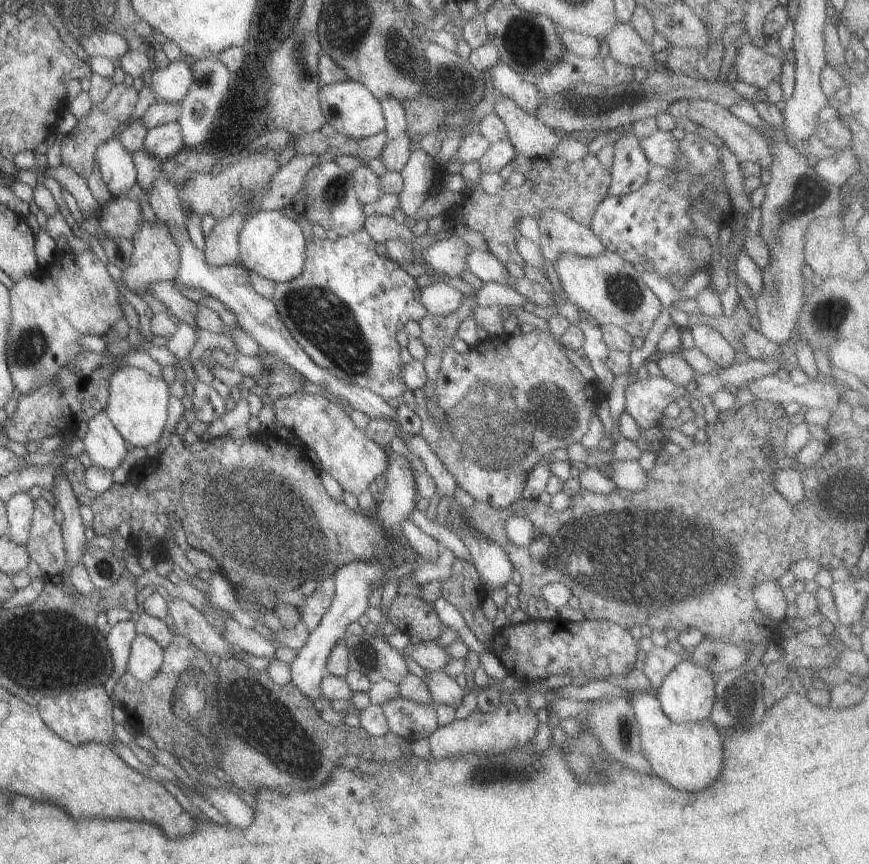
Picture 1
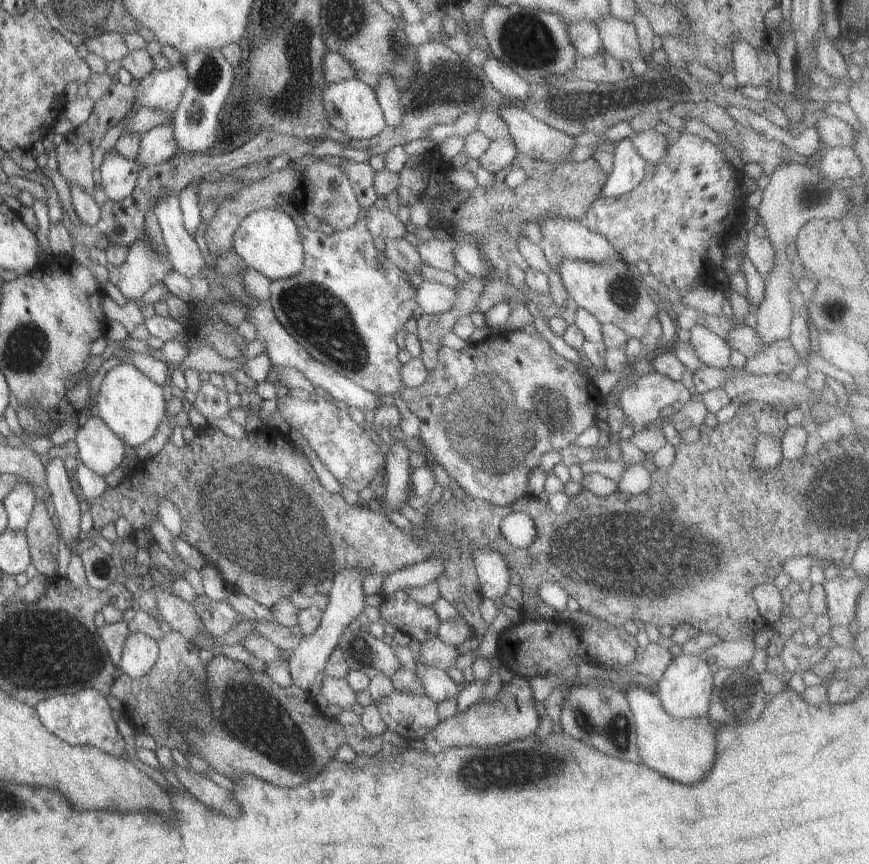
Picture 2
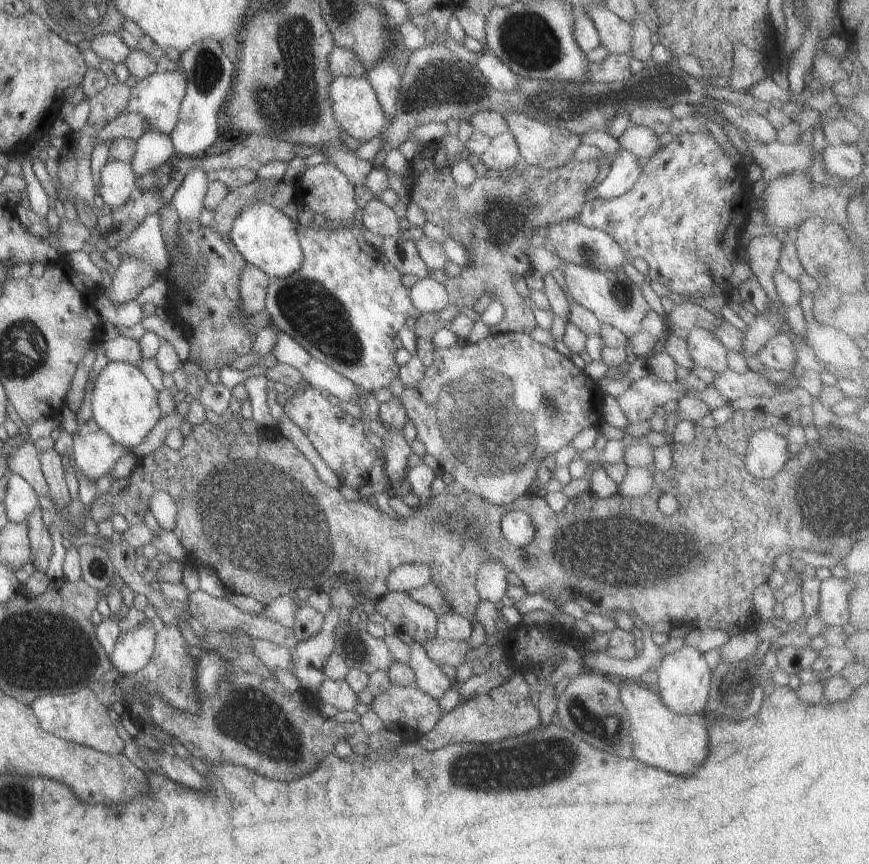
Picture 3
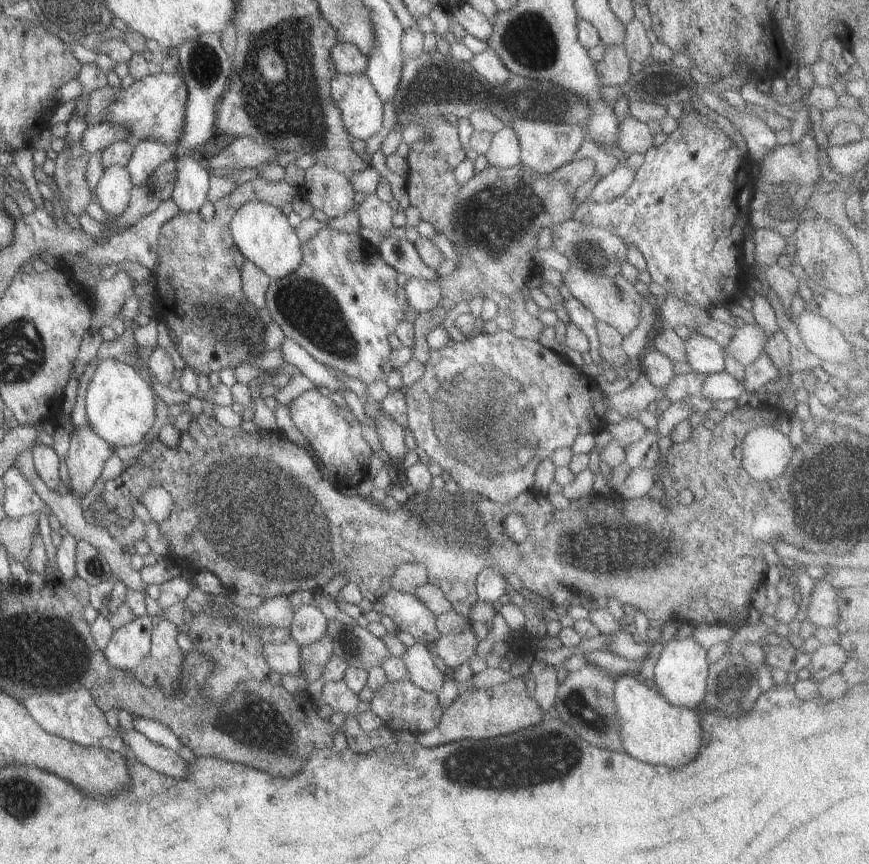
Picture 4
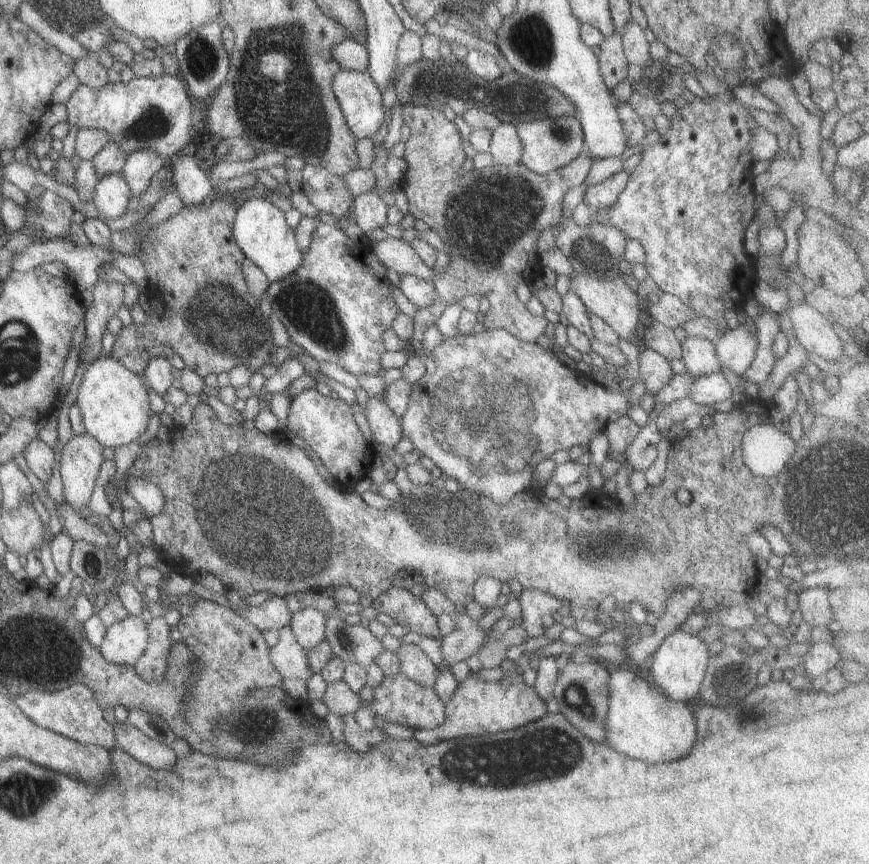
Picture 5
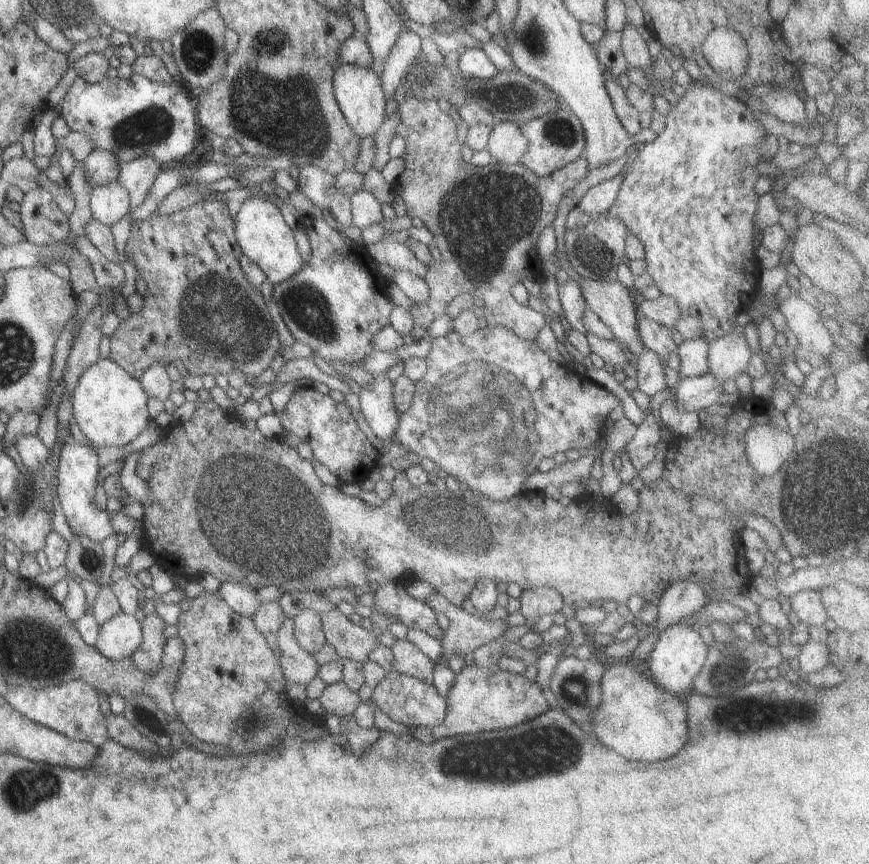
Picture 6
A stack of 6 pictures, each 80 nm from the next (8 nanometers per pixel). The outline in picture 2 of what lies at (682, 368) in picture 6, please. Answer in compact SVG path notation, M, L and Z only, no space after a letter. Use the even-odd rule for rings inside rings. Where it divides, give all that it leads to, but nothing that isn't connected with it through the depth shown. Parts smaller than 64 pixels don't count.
M695 325L689 329L688 343L705 367L722 369L730 366L729 354L732 348L704 326Z

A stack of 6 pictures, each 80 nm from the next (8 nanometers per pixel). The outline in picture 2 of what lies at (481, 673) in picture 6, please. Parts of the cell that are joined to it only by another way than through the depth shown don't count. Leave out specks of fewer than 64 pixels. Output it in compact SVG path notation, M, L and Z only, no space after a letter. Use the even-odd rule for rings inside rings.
M511 675L503 681L502 687L491 701L477 701L463 712L440 720L422 738L425 751L432 755L451 747L497 747L531 736L539 726L528 679Z

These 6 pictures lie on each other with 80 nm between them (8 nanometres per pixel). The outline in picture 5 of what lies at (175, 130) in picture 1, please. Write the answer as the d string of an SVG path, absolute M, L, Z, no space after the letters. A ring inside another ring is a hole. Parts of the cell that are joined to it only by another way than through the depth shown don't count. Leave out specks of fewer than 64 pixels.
M151 149L133 151L126 156L119 174L125 179L131 195L138 195L147 186L152 174L168 160Z

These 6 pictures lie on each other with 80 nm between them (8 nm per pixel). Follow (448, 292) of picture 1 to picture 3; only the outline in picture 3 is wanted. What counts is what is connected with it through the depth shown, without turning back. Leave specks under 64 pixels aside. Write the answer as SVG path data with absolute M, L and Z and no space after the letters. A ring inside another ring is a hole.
M423 277L408 288L411 304L420 313L440 311L448 304L448 290L439 282Z

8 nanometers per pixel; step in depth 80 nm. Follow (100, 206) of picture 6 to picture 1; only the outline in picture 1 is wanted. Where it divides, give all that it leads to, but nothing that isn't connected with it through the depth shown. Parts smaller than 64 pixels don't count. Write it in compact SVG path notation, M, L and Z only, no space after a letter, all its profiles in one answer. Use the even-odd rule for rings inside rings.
M111 137L96 146L94 159L104 186L112 197L127 195L136 182L132 154L128 153L118 137Z

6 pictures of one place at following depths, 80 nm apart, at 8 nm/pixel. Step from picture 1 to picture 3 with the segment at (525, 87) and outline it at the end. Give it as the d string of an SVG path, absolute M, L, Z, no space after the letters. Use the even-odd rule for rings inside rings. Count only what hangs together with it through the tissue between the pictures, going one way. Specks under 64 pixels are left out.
M489 50L479 53L473 66L482 74L483 81L502 93L513 91L518 86L519 76L509 70Z

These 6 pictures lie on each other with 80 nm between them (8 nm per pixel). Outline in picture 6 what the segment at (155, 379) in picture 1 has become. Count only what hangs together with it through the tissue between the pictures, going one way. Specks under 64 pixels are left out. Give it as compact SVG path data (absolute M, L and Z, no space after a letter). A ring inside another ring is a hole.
M109 357L98 358L79 375L71 391L72 418L93 448L125 446L147 426L147 422L151 419L145 408L147 398L138 379L129 376Z

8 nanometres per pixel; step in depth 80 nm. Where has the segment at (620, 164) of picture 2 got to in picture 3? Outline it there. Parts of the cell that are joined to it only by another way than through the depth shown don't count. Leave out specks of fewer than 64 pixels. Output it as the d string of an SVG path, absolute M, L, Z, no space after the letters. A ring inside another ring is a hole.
M618 149L612 156L607 176L593 188L595 199L610 199L627 192L639 176L641 169L637 157L625 149Z

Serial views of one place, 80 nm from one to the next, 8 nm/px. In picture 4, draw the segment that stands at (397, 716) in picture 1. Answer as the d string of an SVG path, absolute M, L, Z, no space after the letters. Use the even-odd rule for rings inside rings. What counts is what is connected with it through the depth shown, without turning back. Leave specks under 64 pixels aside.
M409 680L387 681L382 684L370 698L369 710L376 714L392 732L409 732L412 734L431 730L442 715L435 693L421 690Z

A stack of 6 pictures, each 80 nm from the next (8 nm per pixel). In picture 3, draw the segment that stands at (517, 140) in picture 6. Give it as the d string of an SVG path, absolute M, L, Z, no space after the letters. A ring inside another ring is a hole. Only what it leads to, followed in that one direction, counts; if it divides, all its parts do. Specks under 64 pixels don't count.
M507 130L494 136L478 157L486 169L500 171L513 166L519 157L513 135Z

